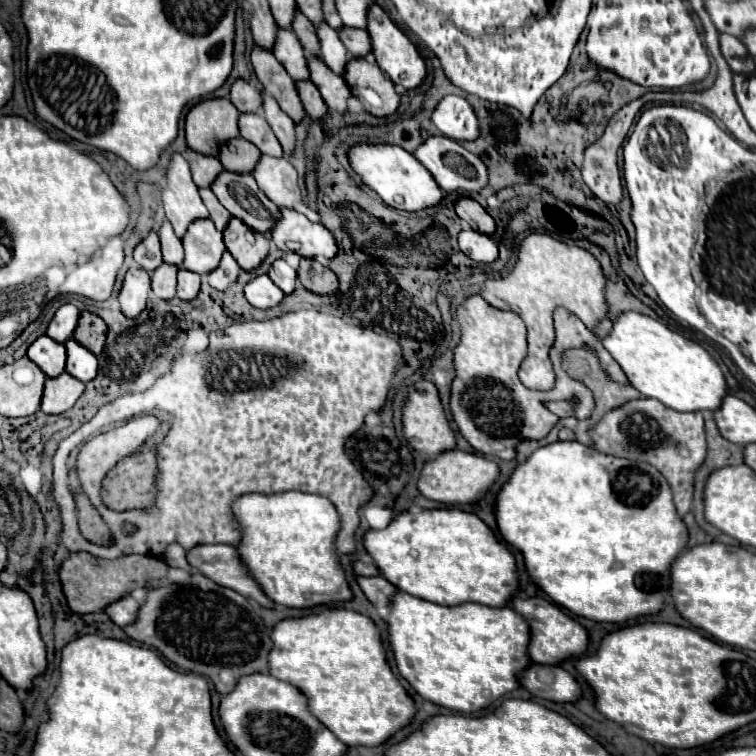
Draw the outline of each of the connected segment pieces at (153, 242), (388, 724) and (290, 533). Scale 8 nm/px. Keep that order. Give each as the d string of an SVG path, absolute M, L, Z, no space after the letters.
M151 231L137 247L135 247L135 261L145 269L145 271L155 271L163 263L161 255L161 245L159 245L159 235Z
M323 607L321 613L277 623L271 639L275 649L269 653L269 673L299 687L309 699L311 713L315 713L315 717L323 721L343 743L351 747L377 747L413 721L417 713L415 701L389 667L389 647L381 629L367 615L349 609Z
M299 491L275 495L249 493L233 503L233 511L243 525L243 541L237 549L253 577L275 603L309 609L353 599L335 547L341 517L327 497Z

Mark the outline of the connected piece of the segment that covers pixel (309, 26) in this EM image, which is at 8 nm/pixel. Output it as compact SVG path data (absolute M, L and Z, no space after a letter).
M299 11L295 15L293 31L299 37L299 41L301 41L301 45L303 45L303 49L305 49L307 55L321 57L321 53L319 53L319 39L317 39L317 33L315 33L315 25L311 21L307 21L307 17L303 17L303 13L299 13Z

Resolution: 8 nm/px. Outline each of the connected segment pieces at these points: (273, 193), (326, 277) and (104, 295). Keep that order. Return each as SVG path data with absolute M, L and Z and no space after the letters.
M263 155L251 175L255 177L259 189L281 209L293 209L297 203L303 203L299 175L287 159Z
M301 259L299 281L303 287L307 287L309 291L319 293L319 295L333 295L339 291L337 275L315 259Z
M113 237L101 255L77 267L61 285L61 293L79 293L93 301L107 301L123 265L123 237Z

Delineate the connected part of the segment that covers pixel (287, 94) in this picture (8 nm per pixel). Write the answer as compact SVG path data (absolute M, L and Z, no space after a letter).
M259 47L253 49L251 63L253 63L255 75L261 81L263 89L269 91L277 99L281 109L295 123L301 123L305 119L307 111L303 109L303 103L299 103L299 93L295 89L295 81L289 77L289 73L283 69L283 65L279 65L279 61L273 57L273 53L263 51Z

